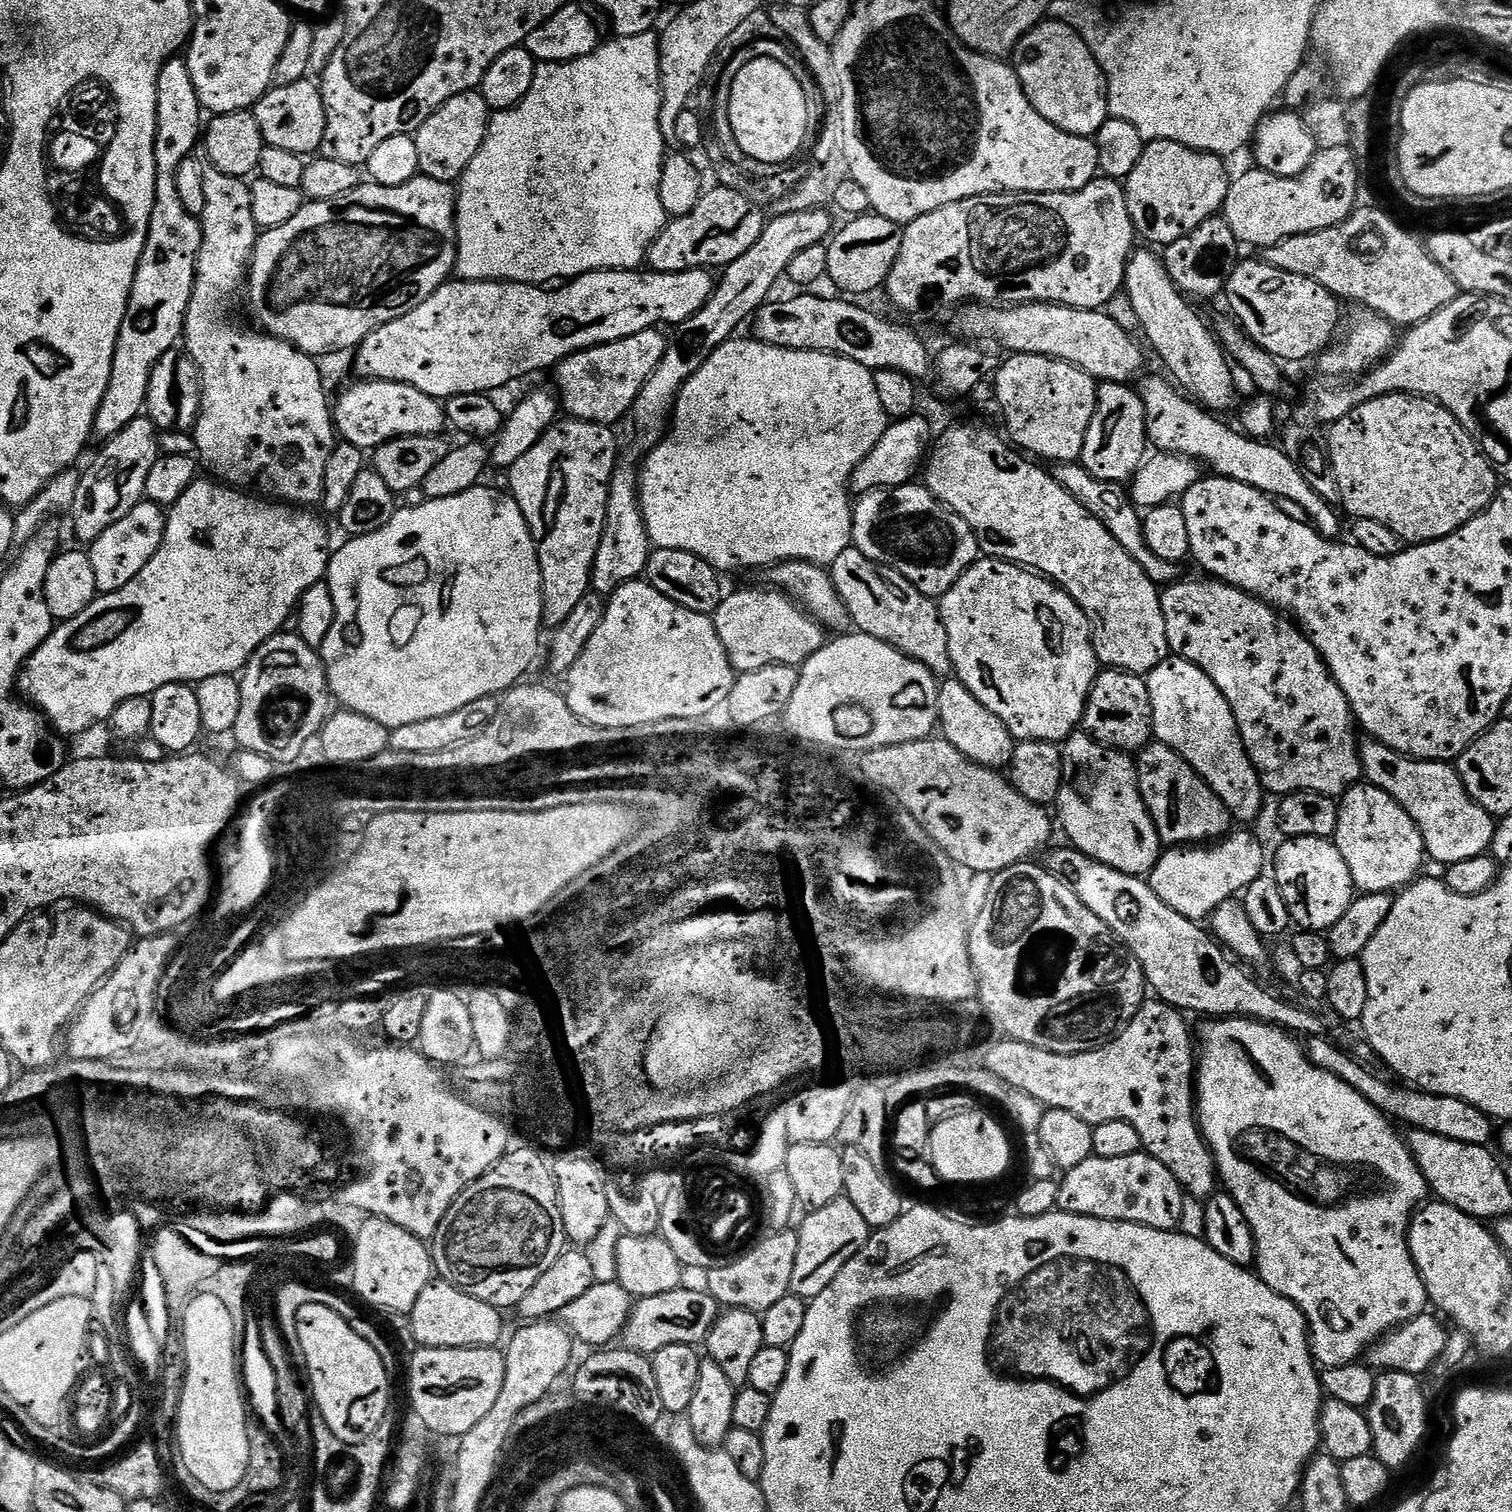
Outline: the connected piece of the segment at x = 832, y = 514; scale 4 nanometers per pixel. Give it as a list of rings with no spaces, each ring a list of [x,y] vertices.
[[[733,338],[727,340],[722,346],[718,346],[714,350],[714,354],[710,354],[710,358],[706,358],[706,362],[702,366],[702,370],[698,370],[698,374],[694,374],[684,384],[684,389],[676,396],[676,406],[672,410],[670,417],[670,427],[667,429],[666,435],[661,439],[660,443],[651,449],[652,452],[645,458],[644,464],[639,469],[640,473],[640,509],[644,515],[646,522],[646,530],[648,537],[652,540],[653,549],[665,548],[666,550],[686,550],[690,554],[694,554],[698,558],[702,558],[712,568],[721,574],[727,572],[736,572],[739,568],[761,568],[767,570],[774,564],[784,564],[787,560],[805,560],[807,564],[819,564],[821,566],[831,566],[834,558],[838,558],[838,554],[842,554],[842,550],[846,550],[852,544],[852,509],[853,501],[848,501],[850,495],[850,485],[852,475],[855,473],[856,467],[863,462],[868,454],[874,450],[879,440],[890,425],[890,417],[886,414],[886,410],[882,410],[882,401],[878,398],[878,390],[874,386],[874,378],[872,377],[873,369],[862,366],[862,362],[854,362],[850,358],[842,358],[834,354],[826,354],[825,352],[807,352],[806,350],[790,350],[789,348],[779,348],[778,346],[770,346],[764,344],[755,338],[749,340],[740,340],[741,338]]]

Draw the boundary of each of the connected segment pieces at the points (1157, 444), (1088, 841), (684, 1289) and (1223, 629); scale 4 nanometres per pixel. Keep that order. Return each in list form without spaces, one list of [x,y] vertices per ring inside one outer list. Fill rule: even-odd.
[[[1163,375],[1147,376],[1139,381],[1138,391],[1146,410],[1148,443],[1157,453],[1169,452],[1175,456],[1185,456],[1199,462],[1209,473],[1225,476],[1246,486],[1254,486],[1276,500],[1294,502],[1306,510],[1312,527],[1321,536],[1325,536],[1327,540],[1336,540],[1339,537],[1341,513],[1328,504],[1326,498],[1318,498],[1318,493],[1308,485],[1306,478],[1302,478],[1302,470],[1298,470],[1298,466],[1283,447],[1276,445],[1275,448],[1268,444],[1272,442],[1267,439],[1253,438],[1235,427],[1227,428],[1220,421],[1223,419],[1197,406]]]
[[[1083,730],[1073,732],[1067,740],[1063,741],[1062,751],[1064,773],[1058,801],[1058,809],[1060,808],[1058,824],[1059,827],[1060,824],[1064,827],[1064,832],[1068,835],[1067,843],[1114,870],[1131,876],[1147,877],[1159,861],[1162,845],[1158,830],[1150,818],[1148,807],[1140,793],[1135,759],[1127,752],[1119,752],[1102,746]]]
[[[681,1286],[666,1294],[654,1294],[650,1298],[639,1298],[632,1305],[628,1325],[622,1333],[622,1344],[634,1352],[651,1354],[662,1350],[662,1346],[691,1344],[707,1341],[708,1331],[714,1326],[722,1308],[707,1291],[695,1292],[689,1286]]]
[[[1180,578],[1177,579],[1175,584],[1167,585],[1160,593],[1162,618],[1166,618],[1166,638],[1168,639],[1169,653],[1173,656],[1181,656],[1186,662],[1198,666],[1198,670],[1202,670],[1206,674],[1206,678],[1210,678],[1210,682],[1214,682],[1214,686],[1218,686],[1218,690],[1222,690],[1226,702],[1230,702],[1230,710],[1236,719],[1236,725],[1240,731],[1242,742],[1248,751],[1248,757],[1252,759],[1252,765],[1260,773],[1260,783],[1265,793],[1277,792],[1277,797],[1280,798],[1289,796],[1292,792],[1317,792],[1333,798],[1343,796],[1348,789],[1361,783],[1364,775],[1364,767],[1360,761],[1358,735],[1356,736],[1358,725],[1353,717],[1352,707],[1346,698],[1346,694],[1342,694],[1338,682],[1334,682],[1334,678],[1328,672],[1328,668],[1324,665],[1324,660],[1318,654],[1318,650],[1287,615],[1281,614],[1266,601],[1250,595],[1249,592],[1238,590],[1229,584],[1223,584],[1221,580],[1215,578],[1203,579],[1184,580],[1184,578]]]

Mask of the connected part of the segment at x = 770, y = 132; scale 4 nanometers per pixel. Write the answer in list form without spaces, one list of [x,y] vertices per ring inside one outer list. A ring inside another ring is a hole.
[[[770,57],[758,58],[743,66],[734,78],[733,88],[730,90],[729,98],[726,101],[728,107],[728,118],[726,124],[732,128],[734,138],[738,146],[742,146],[745,155],[758,162],[787,165],[800,152],[800,147],[805,147],[807,130],[806,116],[806,94],[802,94],[802,86],[797,78],[776,59]]]

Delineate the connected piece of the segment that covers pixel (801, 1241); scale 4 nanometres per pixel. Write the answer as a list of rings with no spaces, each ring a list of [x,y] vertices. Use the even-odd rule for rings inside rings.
[[[841,1198],[830,1202],[830,1206],[811,1209],[808,1216],[798,1225],[798,1258],[794,1262],[794,1278],[790,1278],[791,1295],[800,1296],[804,1300],[813,1300],[834,1278],[838,1278],[838,1270],[866,1246],[870,1229],[866,1218],[858,1214],[854,1202]]]

